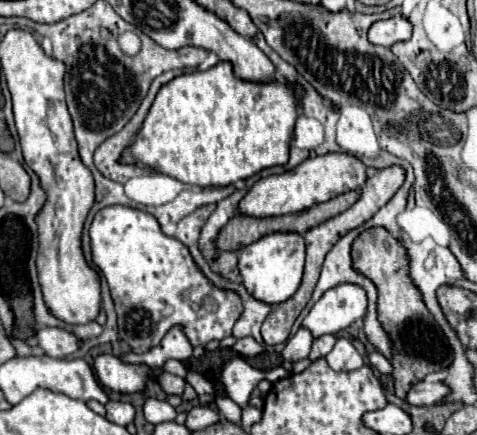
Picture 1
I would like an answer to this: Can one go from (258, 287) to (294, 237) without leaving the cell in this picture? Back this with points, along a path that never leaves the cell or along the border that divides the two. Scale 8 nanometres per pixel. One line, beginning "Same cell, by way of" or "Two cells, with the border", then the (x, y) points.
Same cell, by way of (292, 240)

